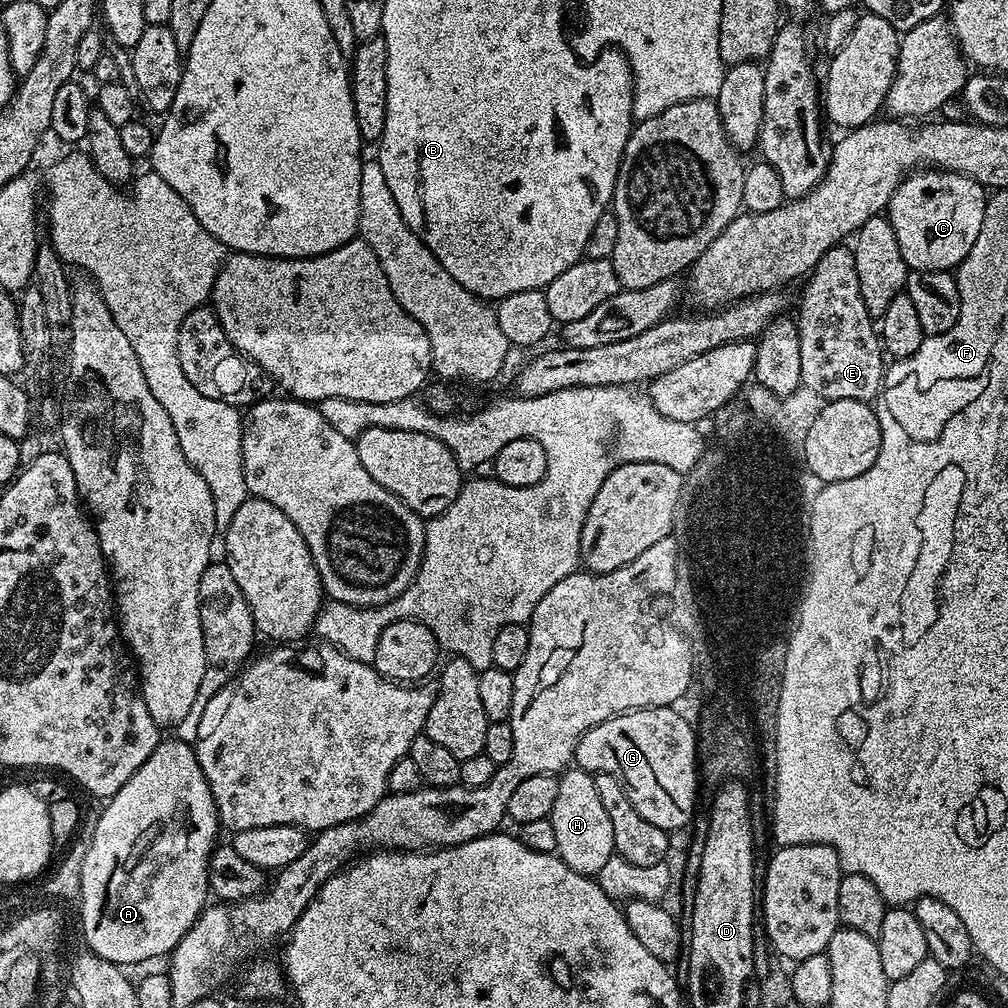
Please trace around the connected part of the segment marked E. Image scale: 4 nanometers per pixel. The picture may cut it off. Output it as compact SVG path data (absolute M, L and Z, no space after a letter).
M839 243L826 250L808 273L806 283L800 318L795 321L801 342L801 385L817 397L824 396L825 401L875 401L882 391L886 356L874 317L862 302L851 247Z

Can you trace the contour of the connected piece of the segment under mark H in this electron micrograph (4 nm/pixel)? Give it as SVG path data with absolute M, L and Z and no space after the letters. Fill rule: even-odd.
M575 766L559 773L558 795L550 819L554 826L555 855L559 856L566 866L570 866L570 870L596 878L602 866L605 866L615 853L616 847L614 826L610 826L610 817L602 807L602 797L598 795L593 773Z

